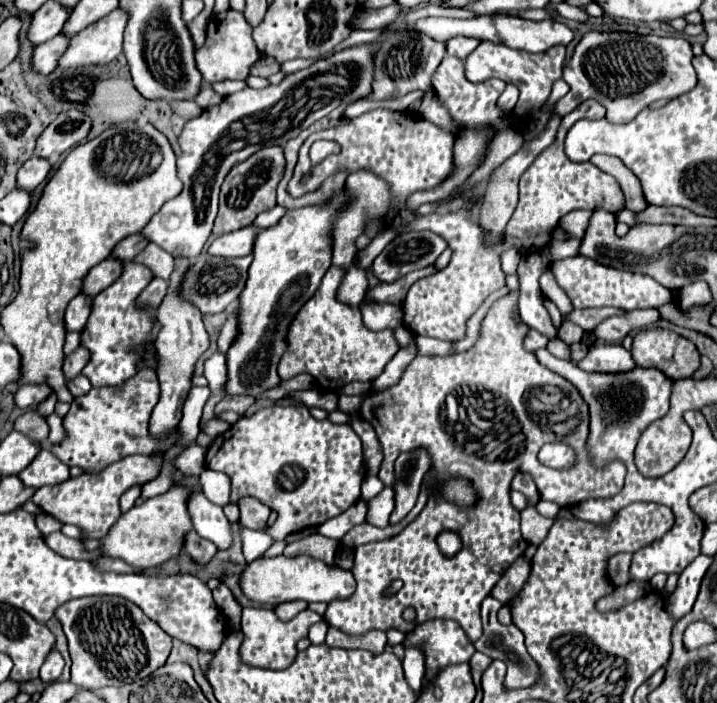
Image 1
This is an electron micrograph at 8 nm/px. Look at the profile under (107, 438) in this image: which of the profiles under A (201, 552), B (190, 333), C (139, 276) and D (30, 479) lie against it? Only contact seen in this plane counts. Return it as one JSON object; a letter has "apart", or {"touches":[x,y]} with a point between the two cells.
{"A":"apart","B":{"touches":[156,404]},"C":{"touches":[123,383]},"D":{"touches":[59,457]}}

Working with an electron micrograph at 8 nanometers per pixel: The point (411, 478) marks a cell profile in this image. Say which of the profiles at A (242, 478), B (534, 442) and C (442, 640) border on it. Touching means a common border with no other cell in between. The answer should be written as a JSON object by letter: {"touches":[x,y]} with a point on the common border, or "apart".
{"A":"apart","B":{"touches":[407,451]},"C":"apart"}

